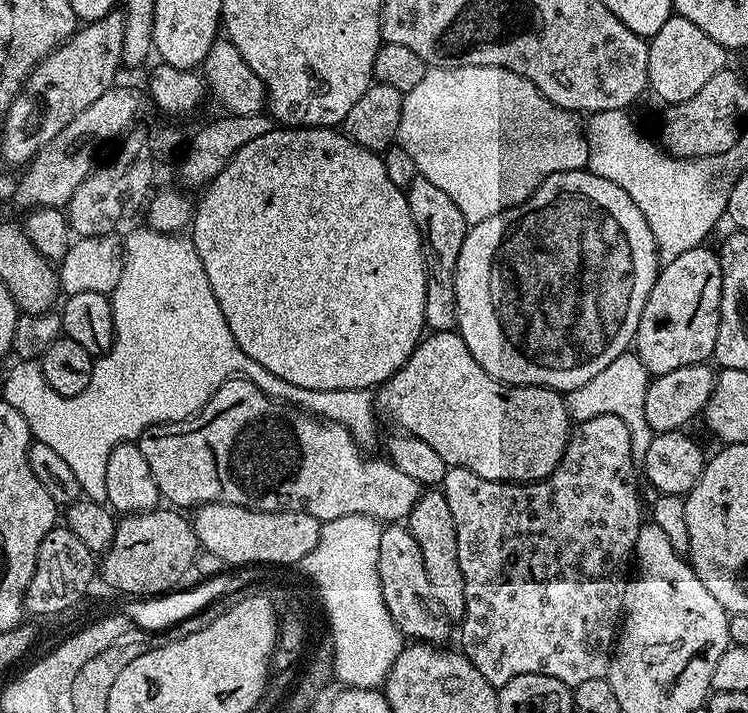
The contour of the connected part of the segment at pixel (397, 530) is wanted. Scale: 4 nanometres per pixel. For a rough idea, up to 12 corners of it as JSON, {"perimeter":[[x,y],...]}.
{"perimeter":[[403,523],[380,529],[378,574],[400,635],[443,645],[450,621]]}

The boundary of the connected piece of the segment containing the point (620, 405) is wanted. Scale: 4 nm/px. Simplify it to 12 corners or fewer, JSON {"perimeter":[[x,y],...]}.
{"perimeter":[[634,352],[565,393],[577,423],[602,414],[630,430],[643,467],[655,436],[645,414],[650,373]]}

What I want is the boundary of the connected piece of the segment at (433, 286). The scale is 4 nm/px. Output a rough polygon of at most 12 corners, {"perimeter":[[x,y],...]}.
{"perimeter":[[434,182],[406,189],[424,247],[424,327],[456,327],[456,267],[469,224]]}

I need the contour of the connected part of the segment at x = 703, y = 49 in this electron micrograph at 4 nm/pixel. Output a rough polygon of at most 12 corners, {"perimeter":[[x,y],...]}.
{"perimeter":[[673,14],[648,40],[648,88],[686,102],[726,50]]}

